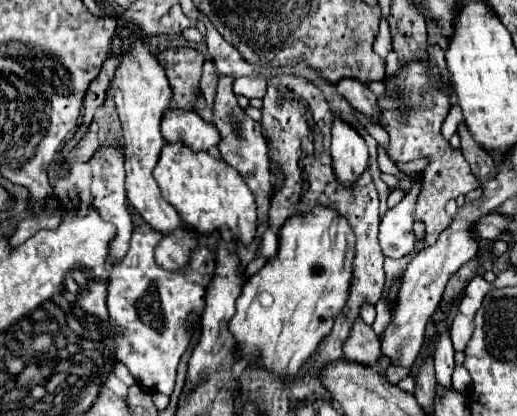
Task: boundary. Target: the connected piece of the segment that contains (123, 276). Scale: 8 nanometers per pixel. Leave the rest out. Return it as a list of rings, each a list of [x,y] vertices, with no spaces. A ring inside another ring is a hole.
[[[150,225],[134,229],[128,255],[122,263],[114,265],[110,273],[108,313],[116,329],[116,357],[128,365],[136,383],[148,391],[172,395],[176,369],[190,341],[186,317],[188,313],[202,313],[204,309],[206,287],[214,277],[214,257],[206,247],[198,247],[184,273],[170,273],[154,261],[158,243],[160,235]]]

